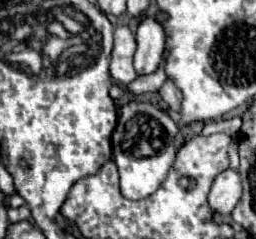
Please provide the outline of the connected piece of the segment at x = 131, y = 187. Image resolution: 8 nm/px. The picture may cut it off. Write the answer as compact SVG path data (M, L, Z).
M129 101L127 105L119 107L117 127L113 131L111 145L113 145L113 161L119 167L121 193L127 199L135 201L149 197L161 187L177 155L175 149L177 133L179 125L149 101Z

